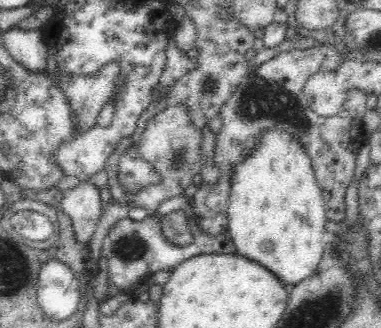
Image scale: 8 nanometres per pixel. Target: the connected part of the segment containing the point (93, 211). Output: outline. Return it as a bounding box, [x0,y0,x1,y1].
[59,179,103,244]

